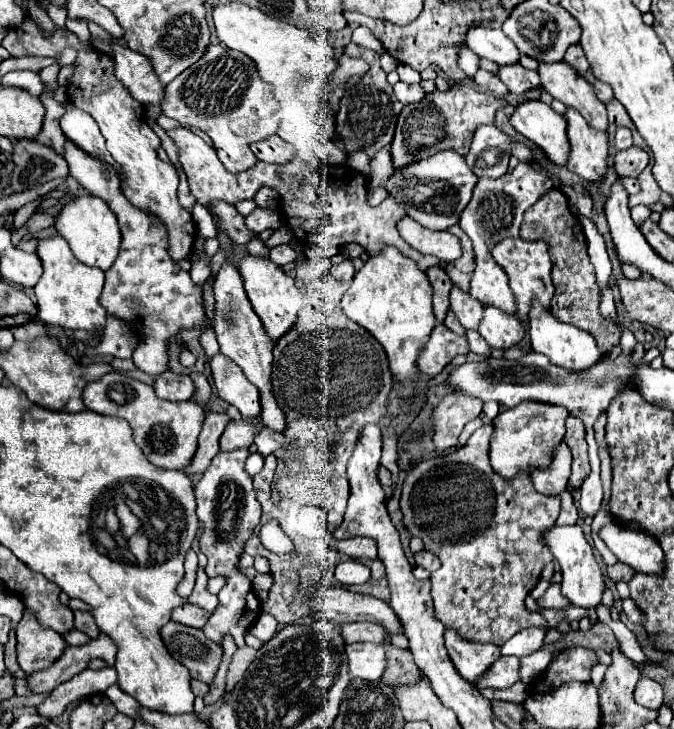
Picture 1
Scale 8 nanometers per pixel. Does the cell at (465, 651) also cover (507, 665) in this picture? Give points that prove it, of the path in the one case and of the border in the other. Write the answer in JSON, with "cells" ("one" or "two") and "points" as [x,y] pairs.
{"cells":"two","points":[[476,685],[480,678],[483,678],[484,674],[488,673],[489,667],[492,667],[492,664],[501,658],[502,654]]}

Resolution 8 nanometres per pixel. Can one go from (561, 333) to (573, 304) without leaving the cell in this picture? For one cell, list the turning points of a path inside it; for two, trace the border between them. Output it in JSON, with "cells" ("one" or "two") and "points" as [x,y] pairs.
{"cells":"two","points":[[550,307],[556,318],[559,318],[562,322],[573,324],[591,335]]}

